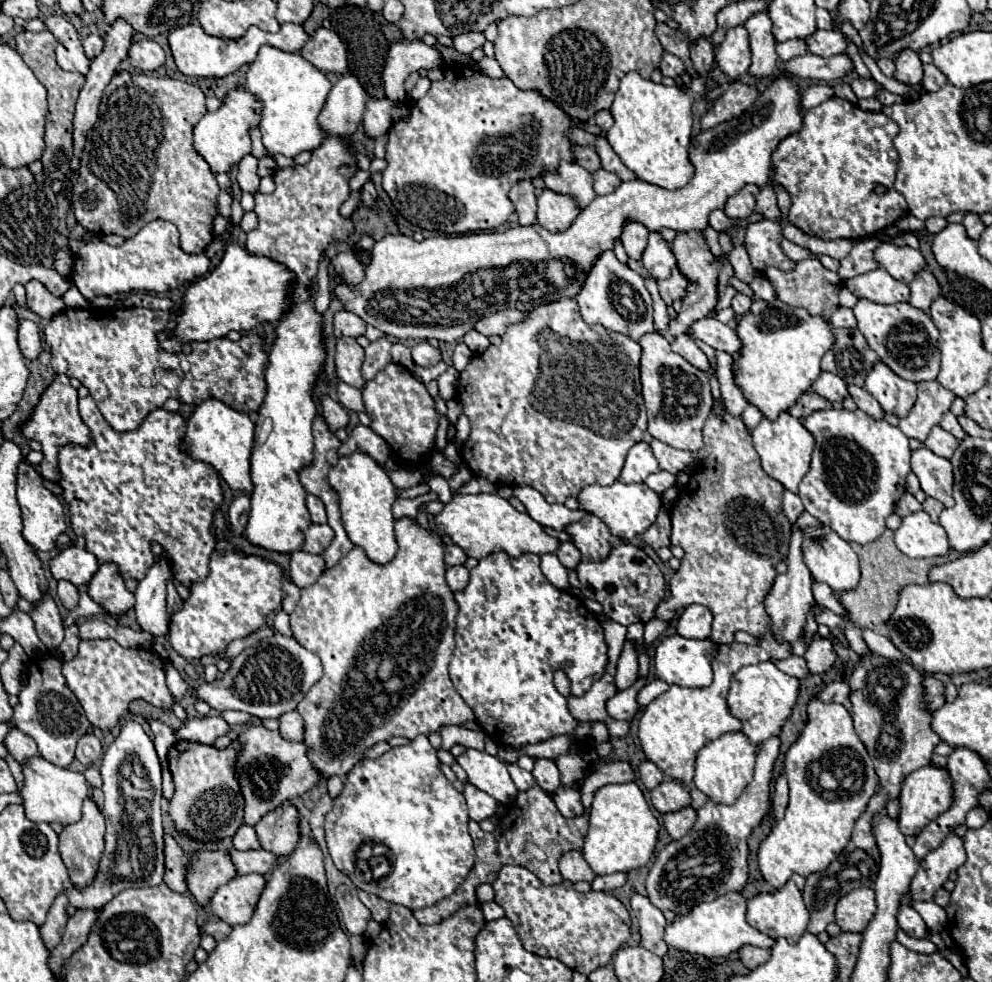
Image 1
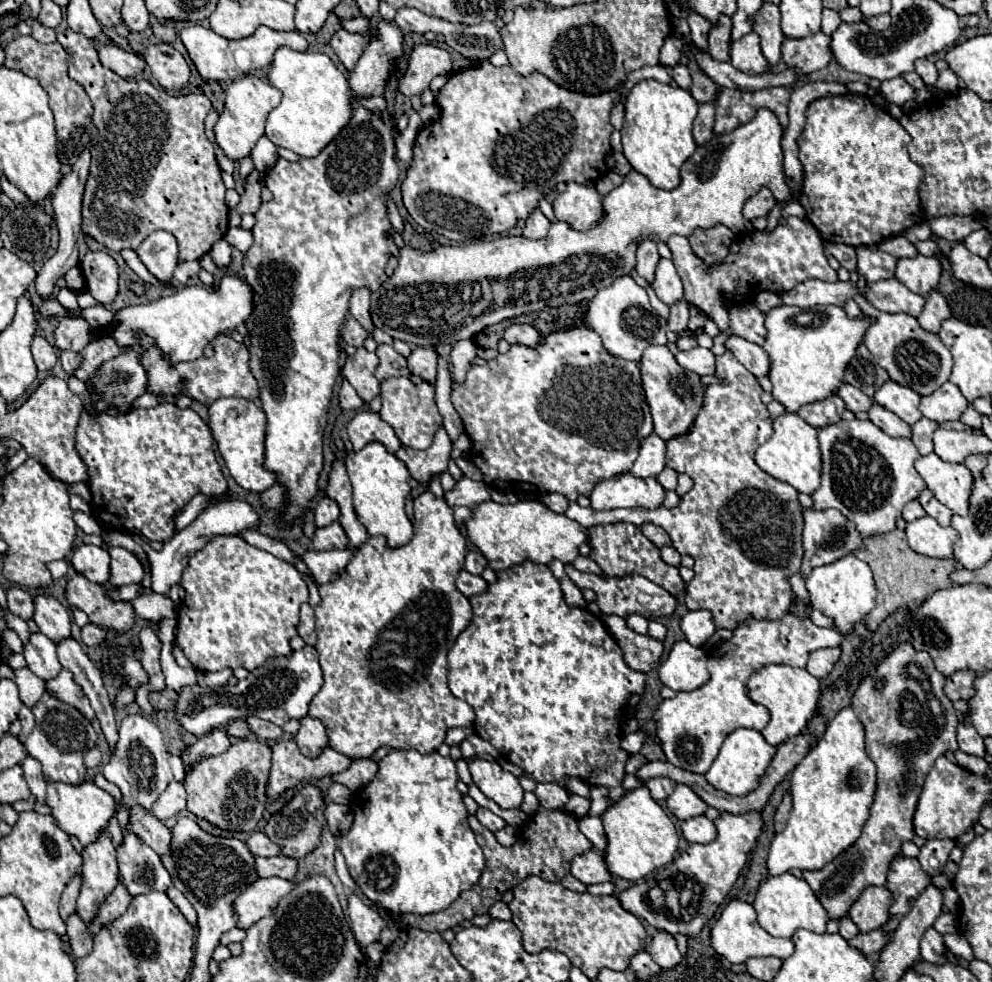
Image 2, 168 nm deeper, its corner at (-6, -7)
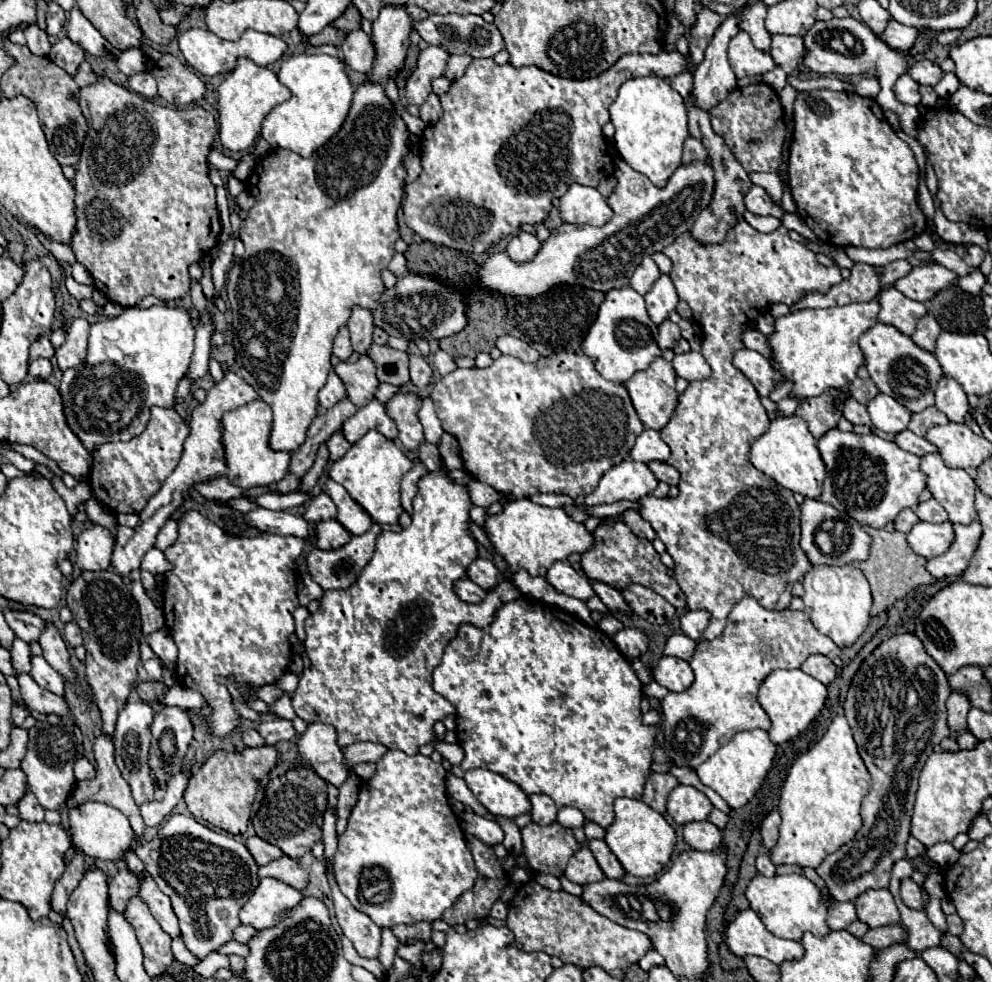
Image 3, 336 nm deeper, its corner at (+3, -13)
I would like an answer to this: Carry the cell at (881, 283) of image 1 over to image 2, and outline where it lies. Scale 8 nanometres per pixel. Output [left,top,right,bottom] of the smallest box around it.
[869,279,925,317]

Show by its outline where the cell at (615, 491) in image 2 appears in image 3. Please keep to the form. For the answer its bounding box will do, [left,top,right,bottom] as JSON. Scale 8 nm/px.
[584,461,658,507]

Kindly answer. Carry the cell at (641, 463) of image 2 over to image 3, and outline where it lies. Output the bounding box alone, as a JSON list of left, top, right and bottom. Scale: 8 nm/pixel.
[630,429,670,463]

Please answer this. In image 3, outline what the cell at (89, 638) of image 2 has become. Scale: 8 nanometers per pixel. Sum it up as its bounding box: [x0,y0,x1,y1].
[64,621,84,647]

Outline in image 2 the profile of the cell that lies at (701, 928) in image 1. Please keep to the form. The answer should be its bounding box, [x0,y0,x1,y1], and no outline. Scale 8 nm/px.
[711,901,795,963]

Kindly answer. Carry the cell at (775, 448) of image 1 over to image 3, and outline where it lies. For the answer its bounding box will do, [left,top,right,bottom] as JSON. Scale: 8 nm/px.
[750,415,826,499]

